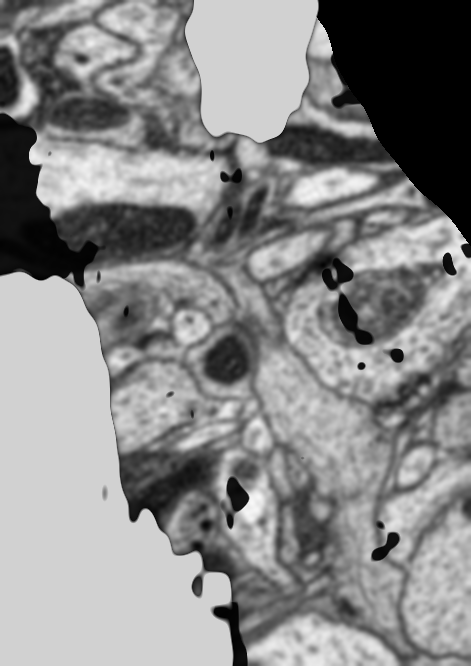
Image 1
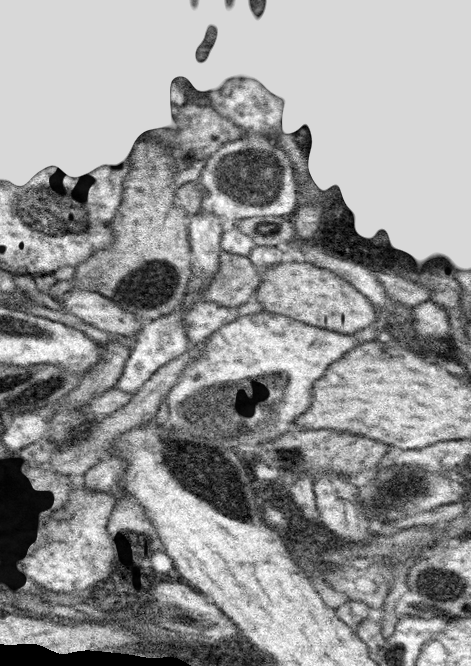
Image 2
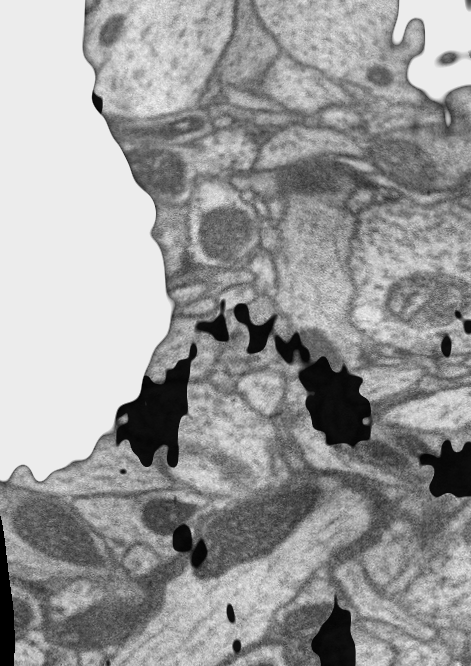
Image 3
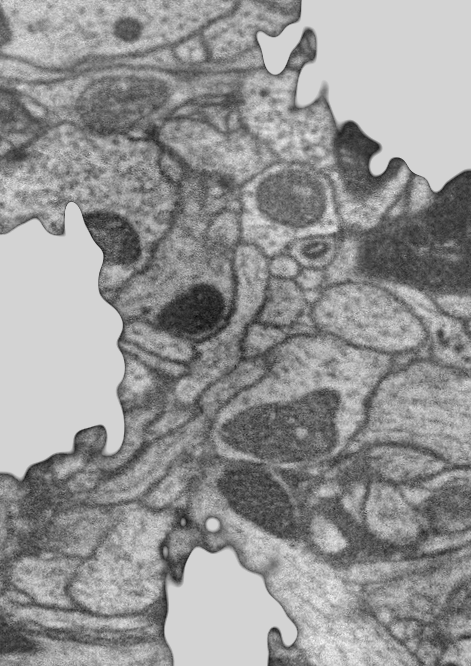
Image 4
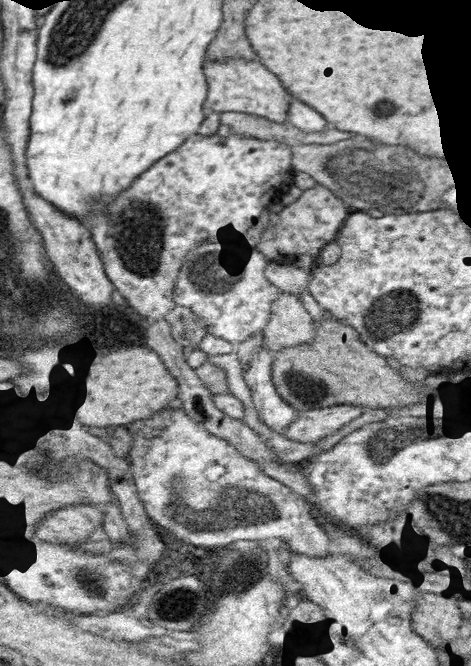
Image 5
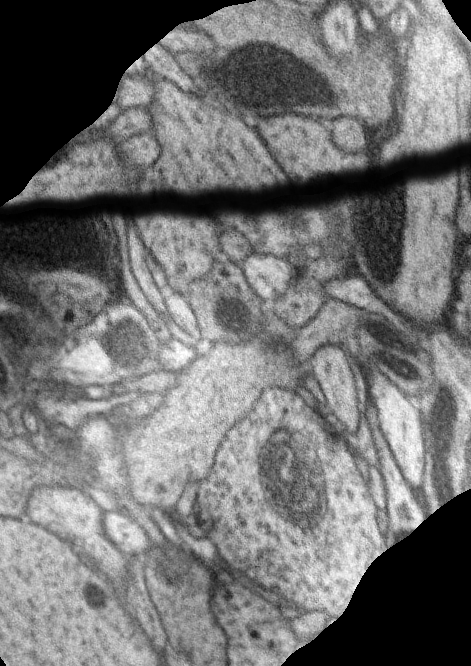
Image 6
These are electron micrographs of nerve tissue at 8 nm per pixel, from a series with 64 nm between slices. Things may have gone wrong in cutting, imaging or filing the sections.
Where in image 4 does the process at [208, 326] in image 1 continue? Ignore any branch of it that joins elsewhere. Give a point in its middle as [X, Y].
[261, 340]

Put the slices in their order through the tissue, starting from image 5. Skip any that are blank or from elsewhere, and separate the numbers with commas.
5, 4, 2, 3, 6, 1

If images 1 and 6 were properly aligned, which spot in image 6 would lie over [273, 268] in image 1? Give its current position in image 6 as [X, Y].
[325, 376]

